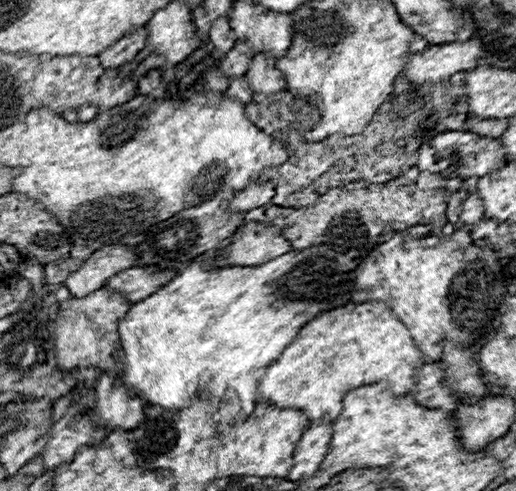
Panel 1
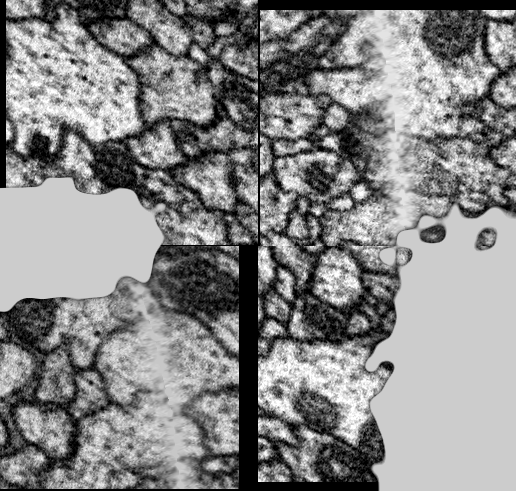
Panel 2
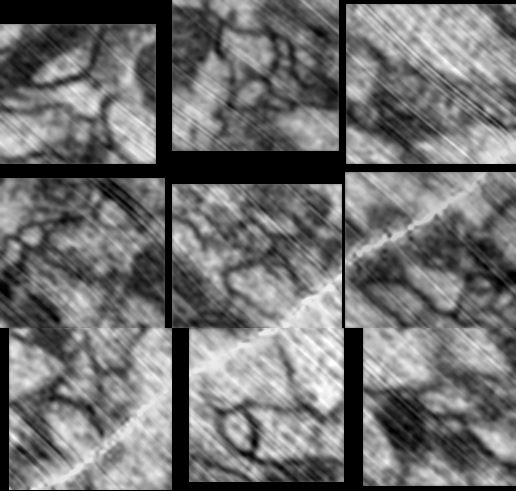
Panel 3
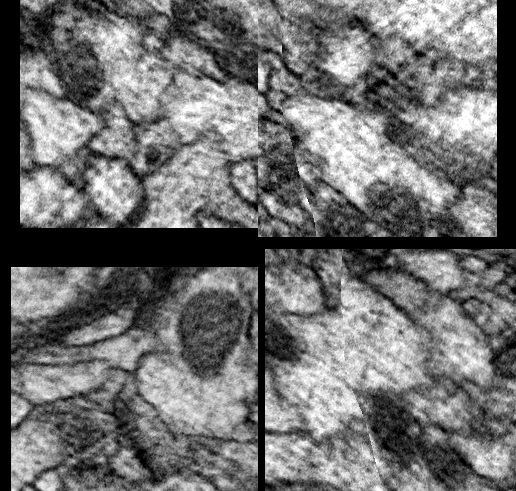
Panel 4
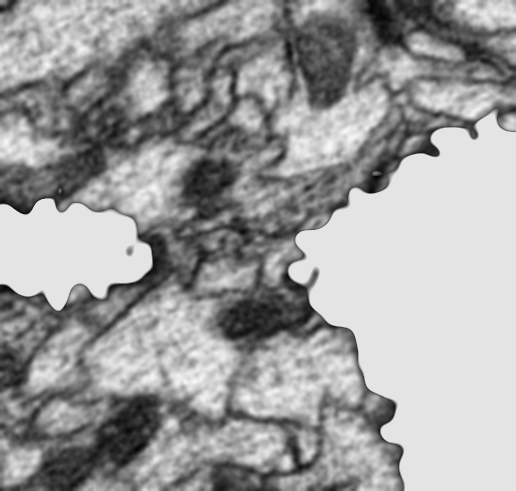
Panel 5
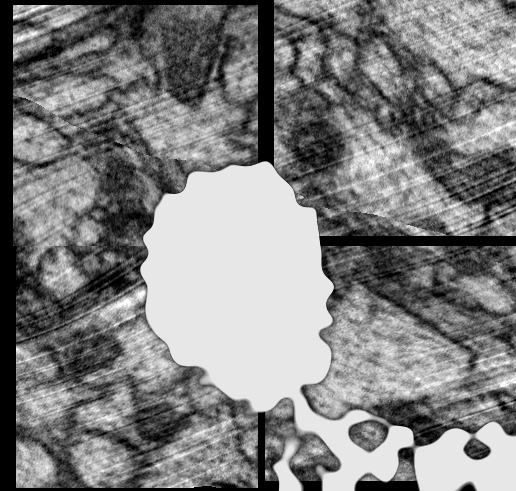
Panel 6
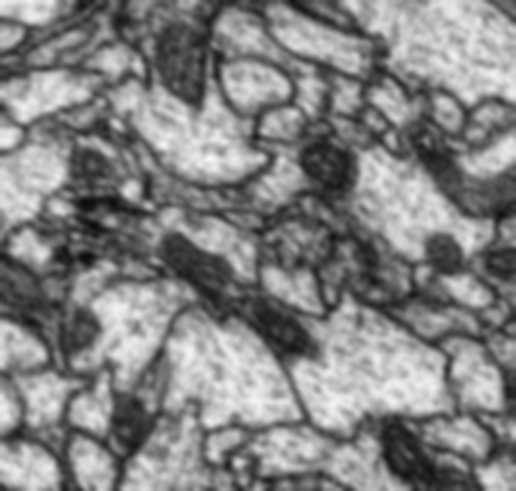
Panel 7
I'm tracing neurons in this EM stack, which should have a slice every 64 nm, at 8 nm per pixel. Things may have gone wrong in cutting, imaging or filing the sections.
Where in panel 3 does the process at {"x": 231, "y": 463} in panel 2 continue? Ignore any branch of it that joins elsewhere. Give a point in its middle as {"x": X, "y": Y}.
{"x": 279, "y": 474}

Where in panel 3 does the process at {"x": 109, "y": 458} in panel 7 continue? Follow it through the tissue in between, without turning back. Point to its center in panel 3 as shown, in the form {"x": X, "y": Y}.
{"x": 75, "y": 434}

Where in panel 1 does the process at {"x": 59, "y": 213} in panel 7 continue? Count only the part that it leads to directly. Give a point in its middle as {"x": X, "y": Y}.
{"x": 472, "y": 212}

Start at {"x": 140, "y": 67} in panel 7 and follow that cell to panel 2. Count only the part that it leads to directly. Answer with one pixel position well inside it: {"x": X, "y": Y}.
{"x": 356, "y": 89}

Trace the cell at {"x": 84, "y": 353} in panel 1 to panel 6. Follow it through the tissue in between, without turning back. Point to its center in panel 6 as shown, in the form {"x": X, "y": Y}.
{"x": 497, "y": 371}

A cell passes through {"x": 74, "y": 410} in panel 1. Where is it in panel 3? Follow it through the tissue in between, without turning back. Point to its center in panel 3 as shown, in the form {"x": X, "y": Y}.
{"x": 511, "y": 438}

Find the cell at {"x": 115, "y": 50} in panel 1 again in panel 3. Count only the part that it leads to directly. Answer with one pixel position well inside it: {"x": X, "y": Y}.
{"x": 403, "y": 84}

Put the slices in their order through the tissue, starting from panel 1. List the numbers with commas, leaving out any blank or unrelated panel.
1, 2, 3, 4, 5, 6, 7

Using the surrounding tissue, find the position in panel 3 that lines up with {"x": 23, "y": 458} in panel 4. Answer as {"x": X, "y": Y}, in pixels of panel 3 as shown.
{"x": 9, "y": 214}

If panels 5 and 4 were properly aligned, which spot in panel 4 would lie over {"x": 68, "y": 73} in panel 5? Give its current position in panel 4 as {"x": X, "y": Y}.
{"x": 431, "y": 53}

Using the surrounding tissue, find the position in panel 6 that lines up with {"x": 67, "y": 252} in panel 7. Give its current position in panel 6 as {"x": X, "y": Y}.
{"x": 99, "y": 277}

